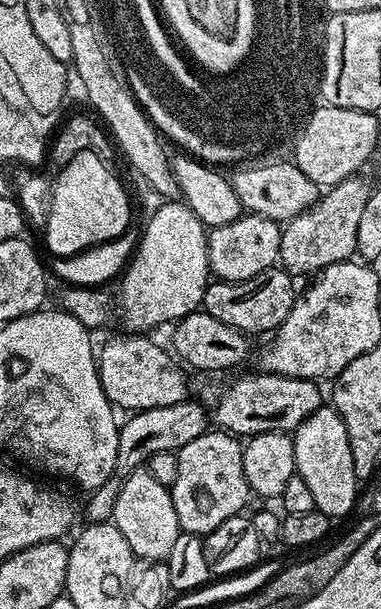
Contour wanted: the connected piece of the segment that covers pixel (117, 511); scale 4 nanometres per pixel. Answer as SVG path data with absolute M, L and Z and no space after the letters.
M146 468L134 471L124 480L110 521L118 528L118 532L122 532L122 536L126 536L126 544L130 544L133 555L149 562L168 559L170 548L174 548L174 540L178 540L182 532L178 524L178 512L174 512L171 489L158 484L158 480L154 480Z

